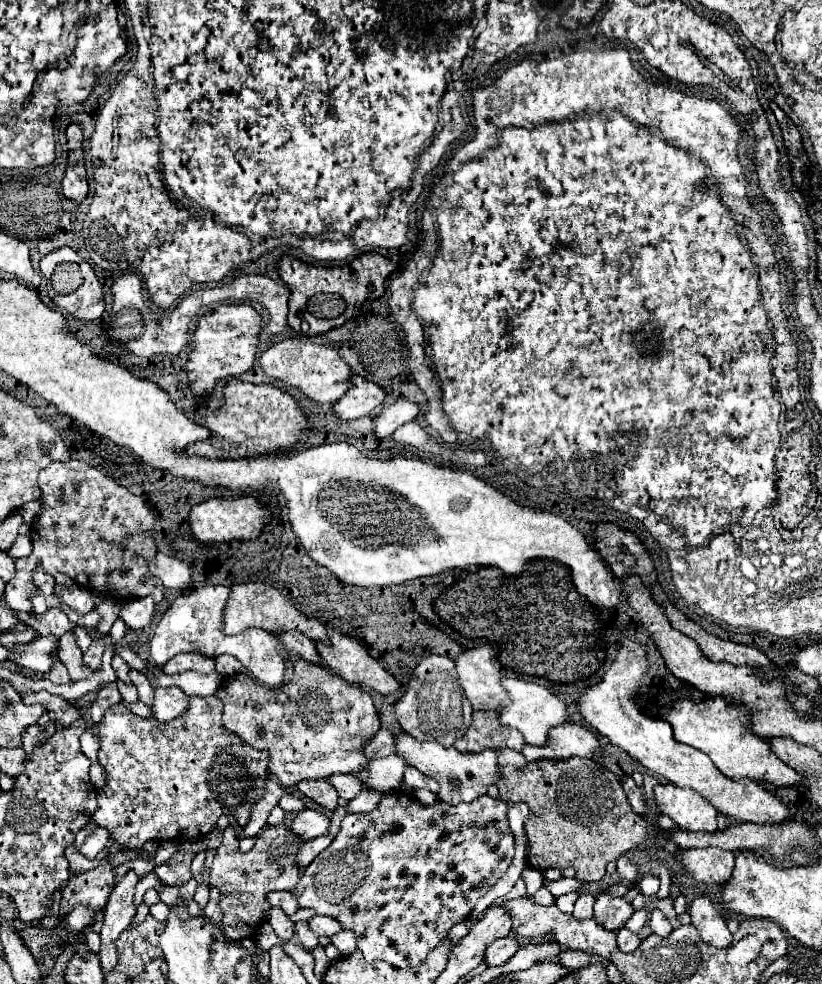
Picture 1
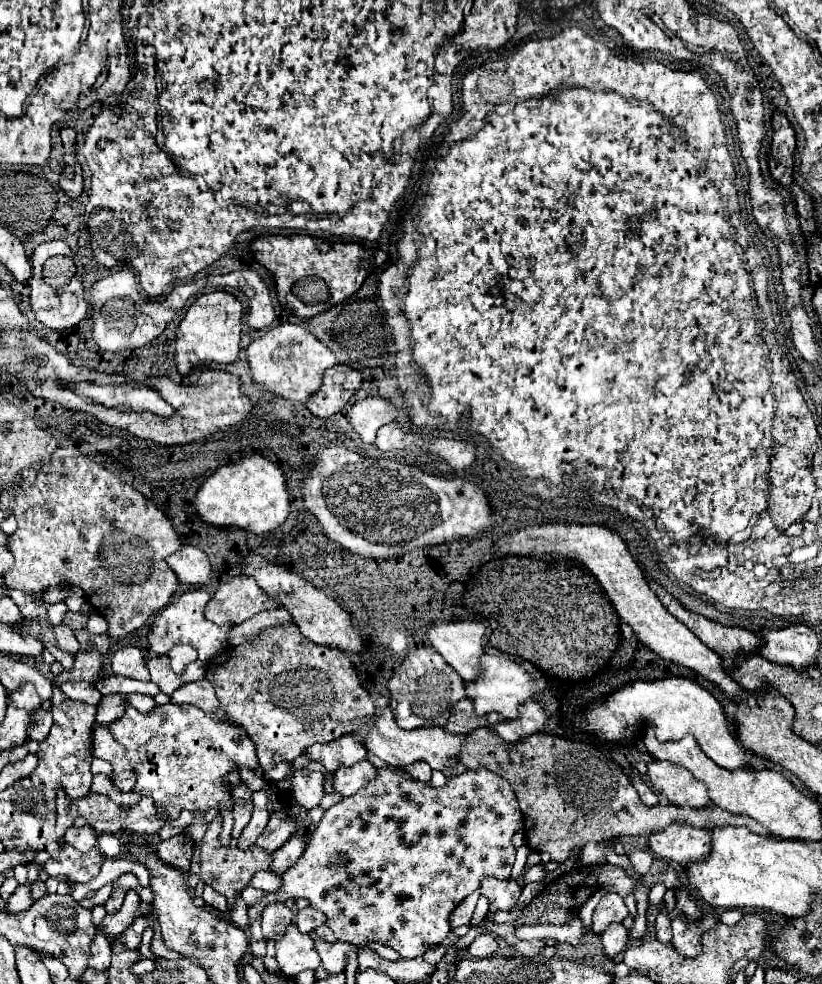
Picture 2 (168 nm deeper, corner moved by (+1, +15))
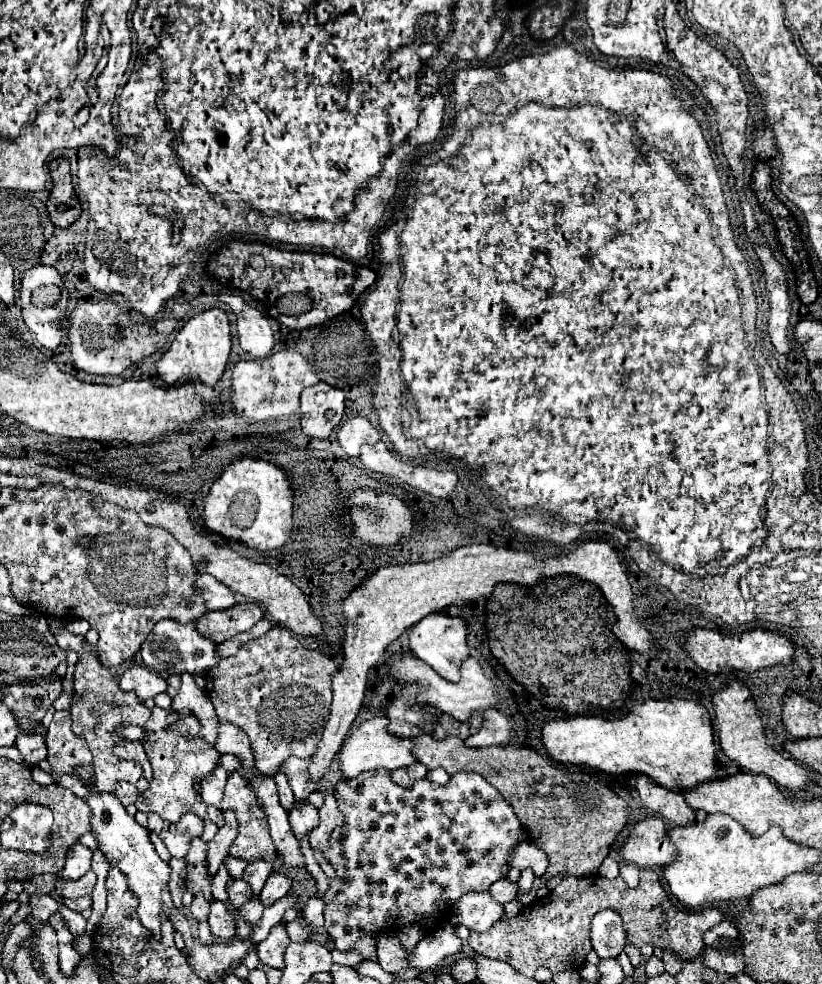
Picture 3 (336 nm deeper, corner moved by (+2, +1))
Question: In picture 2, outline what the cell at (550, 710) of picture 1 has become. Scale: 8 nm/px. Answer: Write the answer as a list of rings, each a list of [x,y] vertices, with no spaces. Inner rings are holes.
[[[483,655],[481,665],[483,665],[483,671],[481,671],[479,679],[473,681],[473,683],[465,683],[467,697],[475,701],[475,713],[485,715],[485,713],[497,711],[497,713],[505,715],[507,719],[519,717],[519,707],[525,705],[527,701],[535,699],[537,691],[535,691],[533,677],[525,671],[525,667],[521,663],[515,663],[507,657]]]

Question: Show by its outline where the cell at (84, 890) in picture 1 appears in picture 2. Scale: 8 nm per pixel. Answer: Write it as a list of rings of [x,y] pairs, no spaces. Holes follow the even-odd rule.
[[[65,843],[59,849],[59,857],[45,861],[43,869],[51,877],[67,877],[73,883],[87,883],[99,875],[103,861],[105,857],[97,847],[87,853],[81,853]]]

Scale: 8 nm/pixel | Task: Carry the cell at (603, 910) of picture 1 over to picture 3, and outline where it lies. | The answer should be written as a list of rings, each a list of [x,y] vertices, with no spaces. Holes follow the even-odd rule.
[[[606,909],[592,919],[592,947],[600,959],[618,959],[626,945],[622,919],[616,911]]]

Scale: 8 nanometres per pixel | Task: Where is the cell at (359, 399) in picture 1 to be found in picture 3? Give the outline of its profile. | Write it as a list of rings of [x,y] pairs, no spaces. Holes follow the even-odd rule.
[[[316,383],[302,391],[300,425],[310,437],[328,439],[330,431],[340,423],[344,415],[344,391],[328,385]]]

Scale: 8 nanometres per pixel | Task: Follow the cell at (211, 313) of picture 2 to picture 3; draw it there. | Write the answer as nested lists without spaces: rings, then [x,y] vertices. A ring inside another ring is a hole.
[[[208,309],[204,313],[194,315],[176,335],[174,343],[170,345],[170,349],[162,355],[162,359],[156,363],[156,373],[162,381],[166,383],[176,383],[182,377],[196,377],[198,381],[202,381],[204,385],[214,385],[224,369],[226,369],[226,361],[230,355],[230,323],[228,317],[222,309]]]

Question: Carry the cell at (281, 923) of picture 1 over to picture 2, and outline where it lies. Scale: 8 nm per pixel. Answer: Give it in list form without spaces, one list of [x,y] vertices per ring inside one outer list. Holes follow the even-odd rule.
[[[277,901],[277,903],[269,903],[265,909],[263,909],[263,915],[261,915],[261,923],[263,923],[263,935],[267,939],[279,939],[283,937],[287,925],[293,921],[293,911]]]

